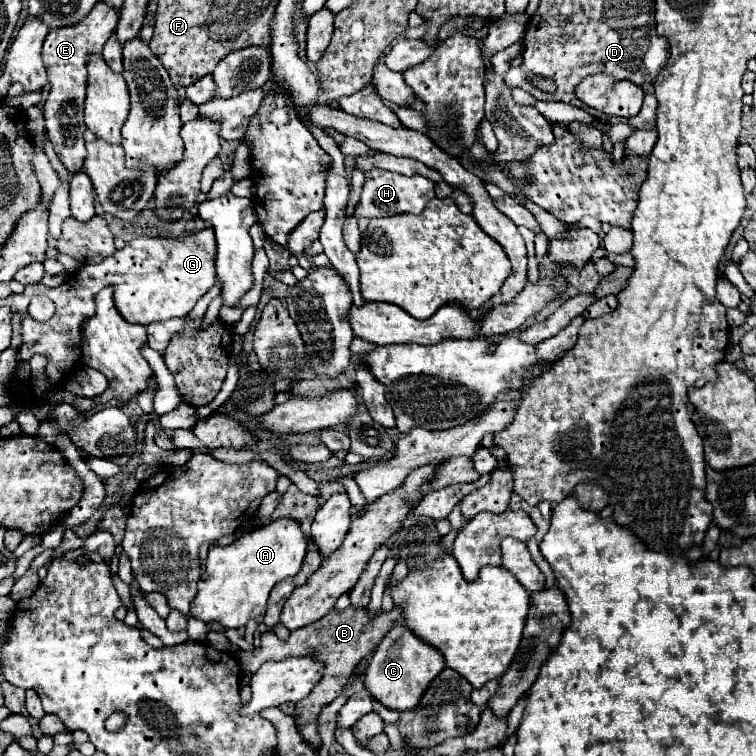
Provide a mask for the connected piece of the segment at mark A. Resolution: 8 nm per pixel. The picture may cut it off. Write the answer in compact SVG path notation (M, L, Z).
M273 520L271 524L245 532L241 538L237 538L235 542L231 542L227 546L211 546L207 564L205 564L205 574L201 576L201 580L197 584L197 596L191 604L191 616L199 618L203 622L217 622L225 628L241 628L247 624L247 620L263 616L271 588L279 580L283 580L287 576L295 576L299 572L307 546L309 546L309 540L303 534L297 520Z

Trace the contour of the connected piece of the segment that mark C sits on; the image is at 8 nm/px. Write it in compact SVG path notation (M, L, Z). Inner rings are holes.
M403 622L393 624L393 628L385 634L381 644L377 646L373 658L369 660L369 668L365 672L365 688L373 698L393 710L413 710L429 686L429 682L445 668L443 656L431 644L425 644L419 636L415 636L409 626Z

